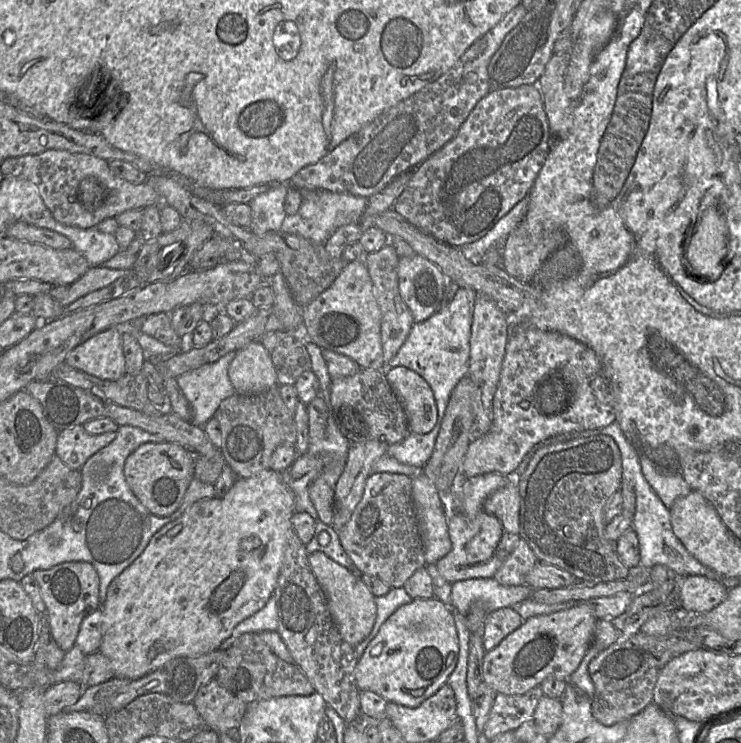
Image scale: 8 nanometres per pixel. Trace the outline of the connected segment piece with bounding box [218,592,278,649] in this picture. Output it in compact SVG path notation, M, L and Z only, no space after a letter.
M274 592L270 596L266 605L259 611L240 622L232 631L231 635L226 638L218 647L223 649L234 637L240 637L241 635L249 632L262 632L262 631L277 631L278 628L278 614L276 600Z

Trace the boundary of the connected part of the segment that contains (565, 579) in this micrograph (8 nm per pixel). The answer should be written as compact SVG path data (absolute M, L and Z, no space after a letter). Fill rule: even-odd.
M538 561L526 577L532 589L560 589L576 584L574 575L551 564Z

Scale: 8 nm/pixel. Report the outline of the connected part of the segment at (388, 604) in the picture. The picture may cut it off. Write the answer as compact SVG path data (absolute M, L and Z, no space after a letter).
M404 587L391 588L390 591L379 597L375 597L377 615L370 634L359 644L354 646L354 652L359 659L364 653L370 641L376 636L382 624L402 605L408 604L413 598Z

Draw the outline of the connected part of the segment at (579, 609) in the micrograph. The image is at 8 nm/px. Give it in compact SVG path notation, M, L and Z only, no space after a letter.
M576 602L568 609L524 620L521 626L507 635L499 645L486 651L483 658L483 681L497 693L507 695L524 694L548 677L568 681L592 644L597 621L589 602Z

